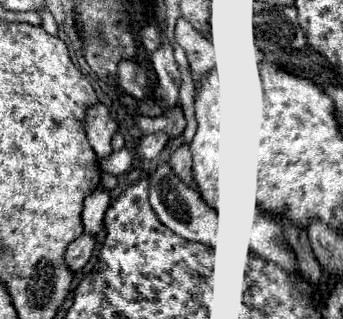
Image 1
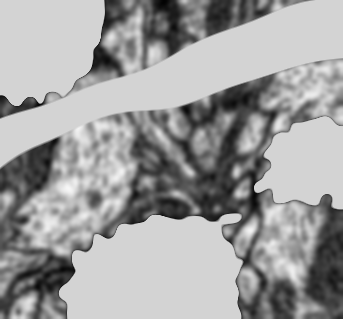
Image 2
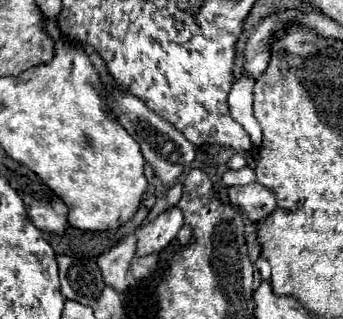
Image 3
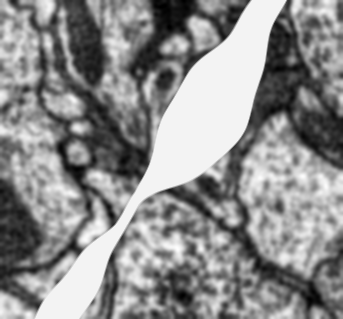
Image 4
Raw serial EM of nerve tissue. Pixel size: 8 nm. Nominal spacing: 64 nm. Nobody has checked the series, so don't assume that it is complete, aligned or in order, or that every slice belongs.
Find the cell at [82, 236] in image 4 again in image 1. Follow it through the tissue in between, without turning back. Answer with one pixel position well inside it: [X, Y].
[95, 204]

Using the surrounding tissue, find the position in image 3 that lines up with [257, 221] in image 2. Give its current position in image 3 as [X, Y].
[255, 128]

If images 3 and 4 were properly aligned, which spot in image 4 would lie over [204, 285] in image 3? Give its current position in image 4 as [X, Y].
[104, 14]

